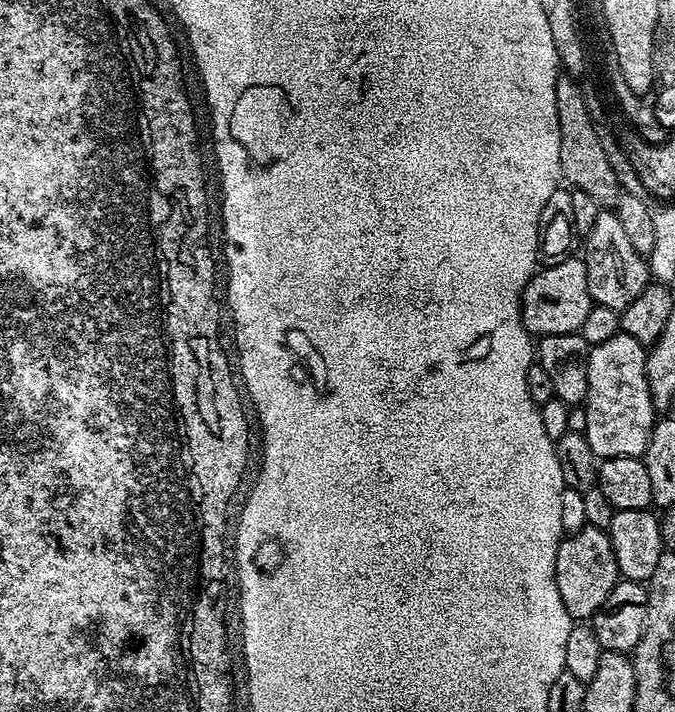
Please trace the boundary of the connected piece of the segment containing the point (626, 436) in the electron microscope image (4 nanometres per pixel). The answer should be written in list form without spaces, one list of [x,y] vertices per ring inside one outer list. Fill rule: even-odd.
[[[618,331],[614,338],[591,345],[588,353],[590,362],[590,386],[588,399],[583,405],[586,410],[586,430],[583,432],[590,442],[590,450],[598,458],[643,457],[652,436],[654,409],[652,395],[646,378],[648,353],[630,334]]]

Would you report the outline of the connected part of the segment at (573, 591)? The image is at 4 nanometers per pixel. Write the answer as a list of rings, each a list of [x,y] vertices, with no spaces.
[[[580,528],[577,532],[565,535],[558,546],[556,555],[556,581],[562,606],[571,614],[573,621],[588,622],[606,602],[606,594],[614,590],[620,571],[614,558],[612,543],[603,528]]]

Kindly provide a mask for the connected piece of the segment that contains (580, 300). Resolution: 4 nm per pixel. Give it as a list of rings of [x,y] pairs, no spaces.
[[[564,258],[551,266],[544,266],[548,268],[541,267],[524,288],[520,313],[533,337],[579,333],[582,322],[586,322],[586,314],[590,314],[594,301],[588,289],[583,259],[572,259]]]

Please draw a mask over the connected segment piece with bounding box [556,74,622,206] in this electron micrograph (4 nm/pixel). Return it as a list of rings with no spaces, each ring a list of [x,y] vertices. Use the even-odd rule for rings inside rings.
[[[561,75],[556,82],[556,105],[558,106],[558,130],[560,131],[560,174],[575,191],[590,194],[601,206],[612,206],[621,195],[621,186],[613,167],[602,150],[594,122],[586,108],[586,99],[579,83],[571,75]]]

